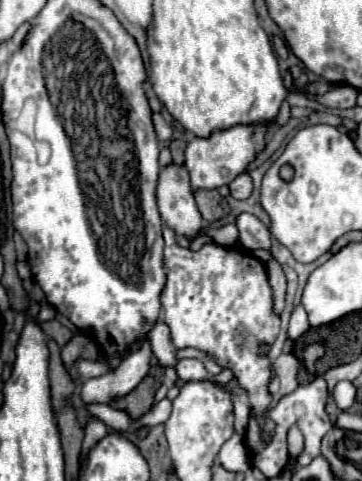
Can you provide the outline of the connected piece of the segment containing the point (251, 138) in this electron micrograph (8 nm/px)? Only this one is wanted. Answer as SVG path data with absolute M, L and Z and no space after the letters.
M269 122L233 126L227 130L215 130L209 138L193 138L185 150L185 166L191 174L193 190L211 190L225 186L243 174L255 156L265 148L265 138L269 134Z

